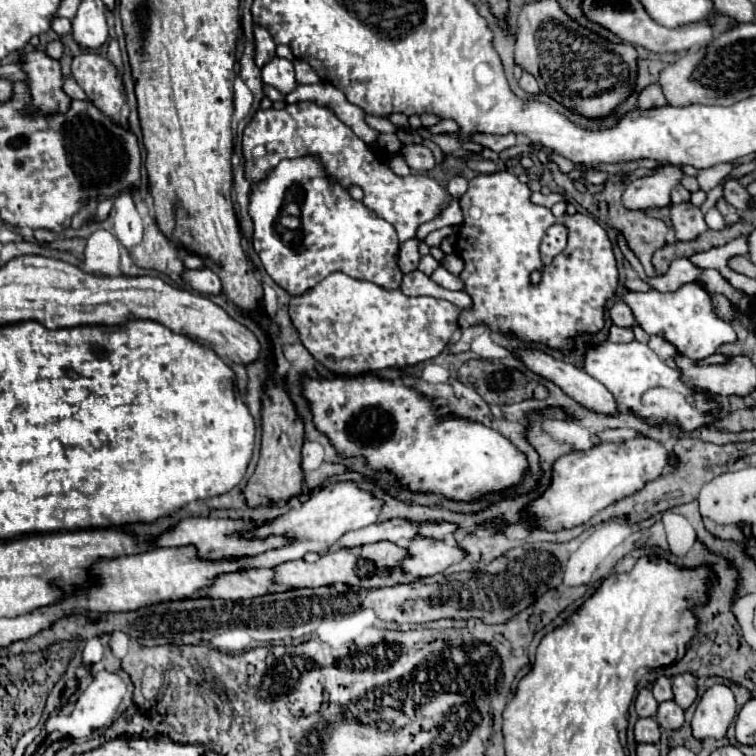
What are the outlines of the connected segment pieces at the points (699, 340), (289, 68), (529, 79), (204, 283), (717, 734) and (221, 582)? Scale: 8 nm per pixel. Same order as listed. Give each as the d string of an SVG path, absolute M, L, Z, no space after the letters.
M688 282L680 286L676 292L658 292L650 288L648 292L626 292L624 302L632 308L638 324L648 332L648 334L658 334L666 338L670 344L676 346L678 354L700 360L716 352L722 344L732 344L736 342L736 332L730 328L726 320L716 316L712 298L710 294L698 284L698 282Z
M274 58L272 62L268 62L262 68L262 82L274 86L282 94L292 92L298 86L296 74L294 74L294 66L286 58Z
M524 72L522 74L522 78L520 78L520 88L524 90L524 92L528 92L528 94L532 94L532 96L538 96L540 94L540 90L538 90L538 84L536 84L536 80L534 80L534 76L532 74L528 74L528 72Z
M202 268L202 270L186 270L182 274L182 278L184 278L186 284L190 284L200 294L208 294L208 296L222 294L220 278L212 270L208 270L208 268Z
M722 684L708 688L700 698L692 718L694 738L696 740L724 738L734 716L736 716L736 702L732 690Z
M252 568L252 570L242 570L242 572L218 576L214 580L214 584L210 588L206 588L206 594L210 598L224 598L224 600L254 598L254 596L268 594L272 584L274 584L272 570Z

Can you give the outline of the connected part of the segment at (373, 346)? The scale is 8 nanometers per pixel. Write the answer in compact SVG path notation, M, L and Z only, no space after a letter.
M342 272L330 274L310 292L290 300L290 318L302 344L324 368L336 374L378 372L432 360L458 328L458 314L460 308L448 300L404 296L400 290L384 290Z

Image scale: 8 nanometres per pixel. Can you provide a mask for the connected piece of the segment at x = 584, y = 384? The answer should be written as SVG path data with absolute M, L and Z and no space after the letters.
M520 350L518 352L520 360L538 376L542 376L544 380L550 380L554 382L564 394L568 394L572 400L576 400L578 404L582 404L584 408L588 408L590 412L596 412L596 414L608 414L608 416L618 416L618 408L616 408L616 400L612 396L612 392L600 384L598 380L594 380L590 374L586 374L584 370L564 362L564 360L556 360L552 358L550 354L546 352L540 352L540 350Z

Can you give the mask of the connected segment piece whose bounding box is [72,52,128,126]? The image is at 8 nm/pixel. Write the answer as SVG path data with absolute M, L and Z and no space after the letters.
M84 52L72 60L72 74L96 108L102 108L102 112L106 112L114 124L126 126L128 104L124 84L118 78L116 68L106 58L94 52Z

